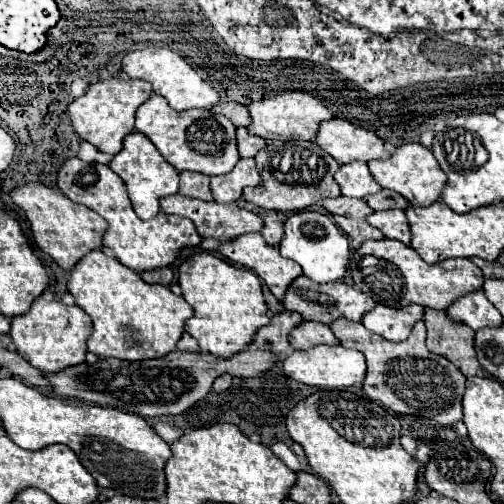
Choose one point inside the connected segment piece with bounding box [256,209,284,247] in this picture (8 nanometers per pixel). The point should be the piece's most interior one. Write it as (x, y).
(272, 231)

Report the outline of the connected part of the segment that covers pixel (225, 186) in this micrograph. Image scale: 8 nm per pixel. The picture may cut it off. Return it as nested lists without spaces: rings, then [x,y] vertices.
[[[240,159],[238,165],[226,173],[226,175],[212,175],[210,177],[210,189],[214,195],[214,201],[218,203],[234,203],[240,199],[242,189],[248,185],[258,185],[262,179],[256,171],[254,159]]]

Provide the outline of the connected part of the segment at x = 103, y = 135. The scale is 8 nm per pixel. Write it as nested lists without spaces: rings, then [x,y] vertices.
[[[112,77],[92,83],[82,97],[68,103],[68,115],[80,139],[90,141],[96,149],[116,155],[122,149],[122,139],[134,131],[134,113],[152,95],[152,85],[142,79]]]

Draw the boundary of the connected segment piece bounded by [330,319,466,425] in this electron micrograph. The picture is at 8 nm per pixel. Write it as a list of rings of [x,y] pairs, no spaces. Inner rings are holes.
[[[338,319],[330,323],[332,333],[338,337],[340,345],[358,349],[366,357],[366,377],[362,383],[364,393],[378,403],[384,403],[394,413],[410,413],[420,417],[430,417],[440,425],[452,425],[462,419],[462,393],[466,377],[462,371],[442,355],[434,355],[426,349],[426,327],[418,321],[412,333],[402,343],[386,341],[364,329],[362,323]]]

